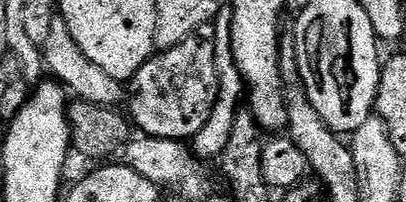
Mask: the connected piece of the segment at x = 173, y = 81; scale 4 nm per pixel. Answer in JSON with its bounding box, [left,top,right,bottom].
[124,22,217,141]

